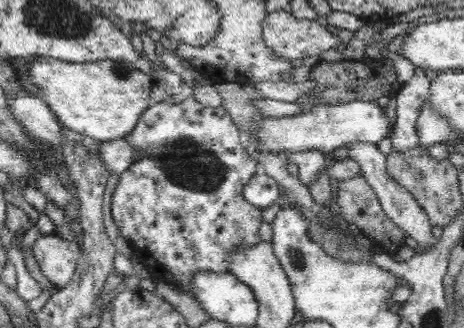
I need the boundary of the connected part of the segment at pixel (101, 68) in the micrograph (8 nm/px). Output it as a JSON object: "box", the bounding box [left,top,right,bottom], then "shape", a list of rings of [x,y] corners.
{"box":[19,56,152,141],"shape":[[[39,56],[20,73],[19,82],[48,104],[60,124],[100,141],[126,138],[136,128],[143,111],[152,104],[150,76],[123,60],[72,63]]]}

